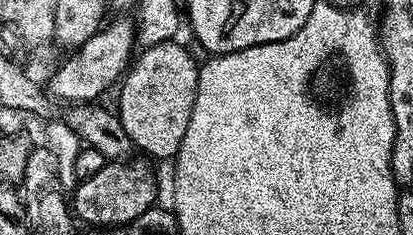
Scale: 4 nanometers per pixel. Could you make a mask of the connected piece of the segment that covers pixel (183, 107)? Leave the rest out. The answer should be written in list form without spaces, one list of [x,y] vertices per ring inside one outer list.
[[[177,40],[143,48],[127,68],[118,91],[116,112],[134,147],[156,159],[176,157],[195,107],[199,62]]]

